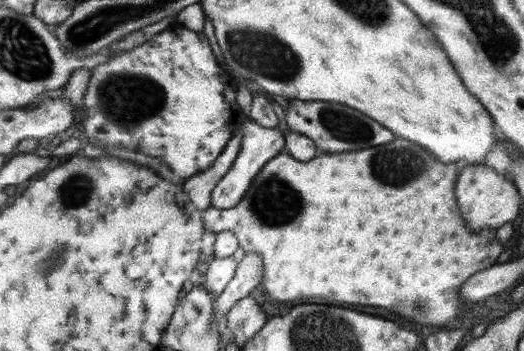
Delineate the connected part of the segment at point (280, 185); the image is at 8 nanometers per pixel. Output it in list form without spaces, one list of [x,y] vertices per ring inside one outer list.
[[[397,138],[395,142],[385,144],[385,146],[373,146],[373,148],[357,150],[357,152],[341,152],[341,154],[320,152],[305,162],[295,160],[289,153],[282,151],[265,163],[237,206],[228,209],[211,206],[207,210],[200,211],[200,219],[205,231],[211,230],[215,234],[231,231],[238,238],[238,243],[245,253],[257,254],[264,260],[264,275],[260,284],[265,286],[265,293],[269,298],[275,298],[281,302],[295,300],[295,298],[325,298],[329,304],[335,304],[335,306],[341,306],[341,304],[381,306],[395,314],[401,312],[403,318],[415,324],[446,328],[447,324],[453,322],[454,319],[457,320],[461,311],[465,312],[465,308],[469,305],[469,302],[466,304],[460,297],[461,285],[476,272],[497,263],[497,259],[507,247],[496,239],[496,229],[470,231],[466,227],[466,222],[462,219],[462,214],[457,208],[457,200],[455,200],[455,178],[457,177],[455,164],[443,164],[443,162],[439,164],[439,160],[433,154],[429,154],[425,148],[421,148],[419,144],[411,144],[409,140],[403,140],[403,138]]]

